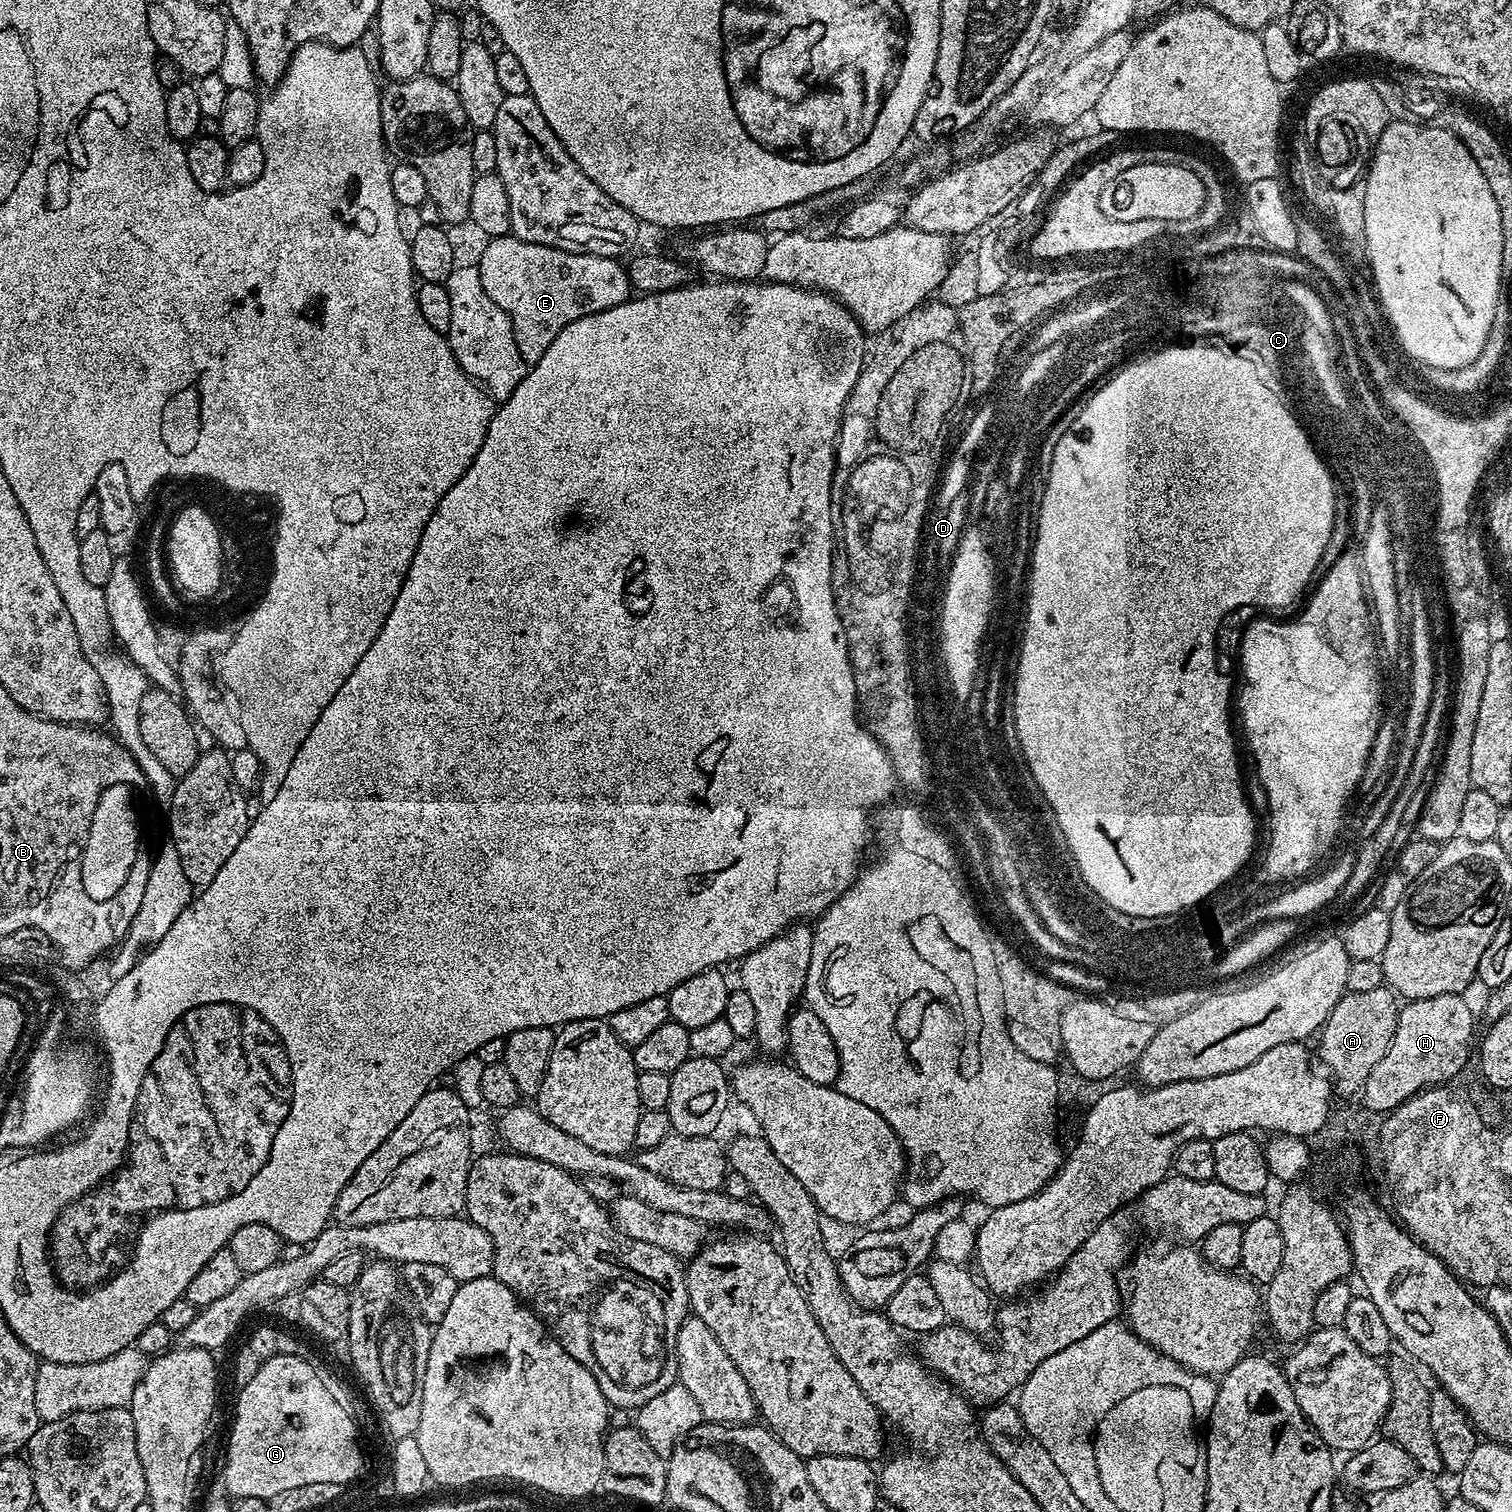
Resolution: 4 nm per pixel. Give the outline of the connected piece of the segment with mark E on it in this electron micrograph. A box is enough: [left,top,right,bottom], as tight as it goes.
[478,234,634,366]

